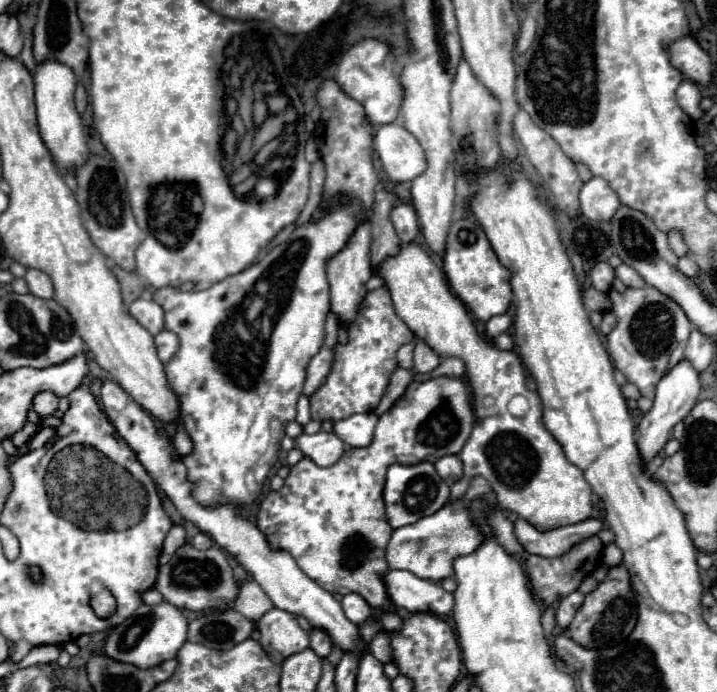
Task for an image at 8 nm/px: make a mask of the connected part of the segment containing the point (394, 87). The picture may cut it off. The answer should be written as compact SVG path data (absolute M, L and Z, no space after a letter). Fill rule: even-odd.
M364 38L360 42L356 42L340 60L338 64L338 72L334 76L334 80L338 82L338 86L352 96L354 100L358 100L364 110L366 116L372 124L380 126L380 124L388 124L394 122L400 108L402 108L402 96L404 96L404 88L398 80L400 68L396 64L396 56L394 56L394 48L388 46L382 40L376 38Z

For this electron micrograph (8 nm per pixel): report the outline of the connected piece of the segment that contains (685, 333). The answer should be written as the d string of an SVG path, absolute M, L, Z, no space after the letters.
M614 288L608 292L610 310L616 314L618 322L614 330L606 336L606 350L614 362L614 366L628 378L628 382L636 384L642 396L654 398L654 388L658 380L684 356L684 346L690 336L690 318L682 312L680 304L670 300L666 294L656 288L626 288L624 292L616 292Z

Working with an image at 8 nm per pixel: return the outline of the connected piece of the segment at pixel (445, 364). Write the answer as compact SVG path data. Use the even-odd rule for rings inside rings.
M448 356L448 358L442 358L440 366L434 372L430 372L428 376L416 374L414 378L416 380L426 380L426 378L434 378L434 376L458 376L458 378L462 378L464 374L466 374L466 364L456 356Z

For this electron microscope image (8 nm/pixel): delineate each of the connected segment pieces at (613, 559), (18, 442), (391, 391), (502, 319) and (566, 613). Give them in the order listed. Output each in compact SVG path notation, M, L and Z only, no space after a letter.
M608 544L608 546L604 546L602 558L604 558L606 566L616 566L622 562L622 550L616 544Z
M26 422L26 424L24 424L24 428L22 428L22 430L18 430L18 432L12 436L12 442L14 442L14 446L16 446L16 448L26 446L26 442L28 442L34 434L36 434L36 426L34 426L32 422Z
M396 368L396 370L394 370L394 374L392 374L392 378L390 378L390 384L388 384L388 388L386 388L386 394L382 396L378 408L374 410L378 416L382 416L382 414L404 394L404 390L406 390L406 386L410 384L412 376L414 376L414 374L412 374L410 370L404 370L404 368Z
M500 314L500 316L494 316L494 318L490 318L490 320L486 322L486 334L488 334L490 338L496 338L496 336L500 336L502 332L508 332L510 326L512 326L512 318L510 318L508 314Z
M572 592L572 594L568 594L568 596L564 596L560 600L558 610L556 610L556 622L558 622L558 626L566 628L572 622L572 618L574 618L576 610L580 608L582 600L584 600L584 594L582 592Z

